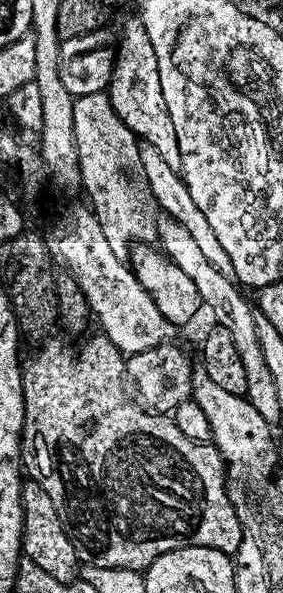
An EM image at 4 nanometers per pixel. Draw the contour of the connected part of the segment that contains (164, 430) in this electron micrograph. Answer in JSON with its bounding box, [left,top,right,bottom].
[21,333,241,572]

